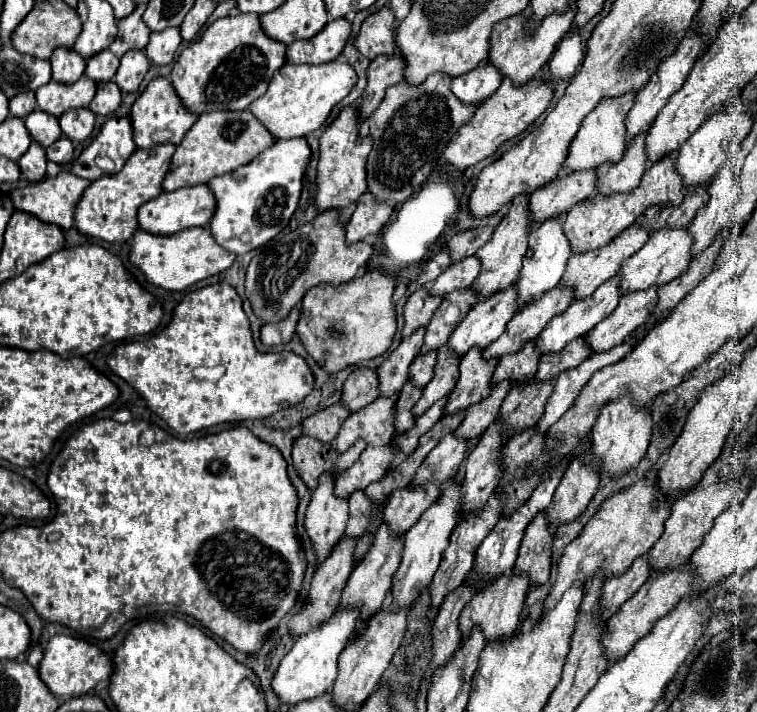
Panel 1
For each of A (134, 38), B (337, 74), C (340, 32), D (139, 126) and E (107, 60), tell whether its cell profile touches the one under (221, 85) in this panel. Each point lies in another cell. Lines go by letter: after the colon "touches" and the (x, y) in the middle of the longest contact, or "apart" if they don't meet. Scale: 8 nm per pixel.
A: apart
B: touches (267, 87)
C: touches (285, 54)
D: touches (180, 98)
E: apart

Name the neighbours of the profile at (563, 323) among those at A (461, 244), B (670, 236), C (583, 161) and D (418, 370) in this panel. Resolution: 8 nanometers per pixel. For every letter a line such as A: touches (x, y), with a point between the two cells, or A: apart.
A: apart
B: touches (618, 285)
C: apart
D: apart

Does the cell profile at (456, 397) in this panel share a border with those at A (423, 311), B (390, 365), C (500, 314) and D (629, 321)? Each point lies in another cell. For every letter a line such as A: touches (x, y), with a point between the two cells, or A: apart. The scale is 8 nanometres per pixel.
A: apart
B: apart
C: touches (470, 349)
D: apart

